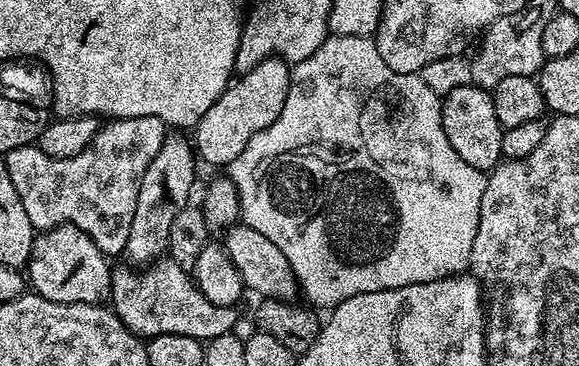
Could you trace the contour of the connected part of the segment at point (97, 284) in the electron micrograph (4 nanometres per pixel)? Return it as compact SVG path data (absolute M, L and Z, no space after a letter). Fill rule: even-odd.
M57 225L53 229L42 230L36 236L25 273L30 288L32 285L38 296L66 305L97 305L111 291L111 269L107 261L97 243L93 243L85 231L76 225Z

